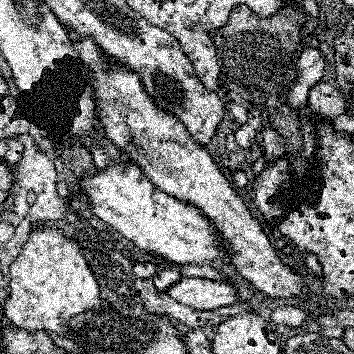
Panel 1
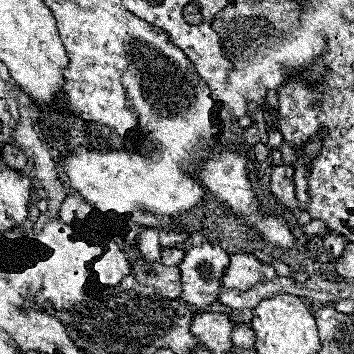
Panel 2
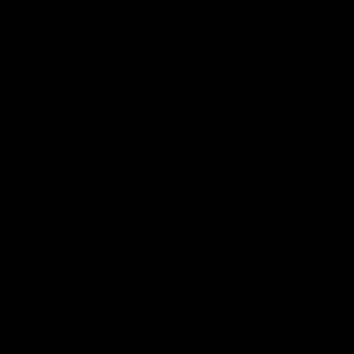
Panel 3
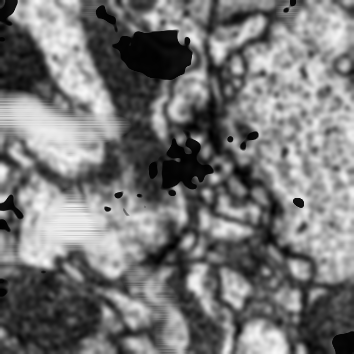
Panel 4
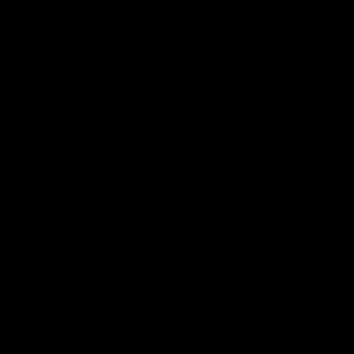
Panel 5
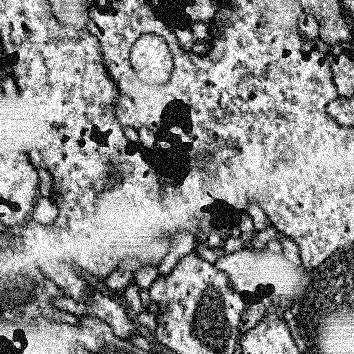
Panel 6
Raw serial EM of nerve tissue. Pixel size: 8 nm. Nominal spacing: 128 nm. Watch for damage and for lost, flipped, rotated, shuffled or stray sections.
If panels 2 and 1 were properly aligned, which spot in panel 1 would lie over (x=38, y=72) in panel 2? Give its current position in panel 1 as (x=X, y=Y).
(x=35, y=68)

